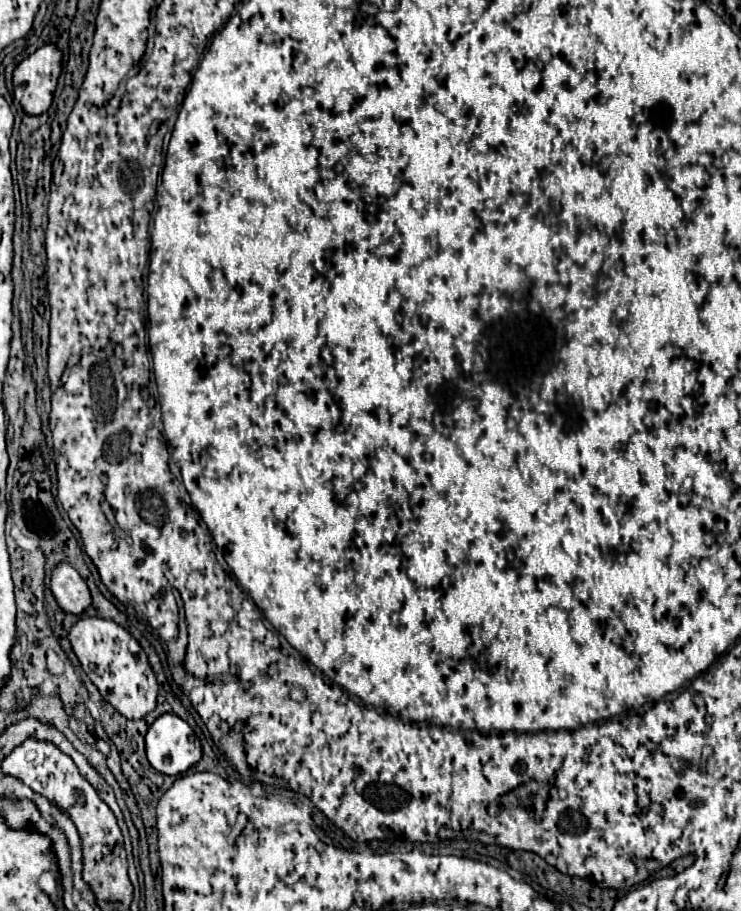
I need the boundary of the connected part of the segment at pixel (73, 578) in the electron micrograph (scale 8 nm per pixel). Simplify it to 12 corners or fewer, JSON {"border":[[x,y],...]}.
{"border":[[68,563],[52,571],[58,605],[82,615],[92,605],[86,581]]}

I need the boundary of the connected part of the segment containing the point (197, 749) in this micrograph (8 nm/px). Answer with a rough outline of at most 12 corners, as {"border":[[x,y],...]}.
{"border":[[164,713],[146,733],[156,771],[180,775],[202,759],[184,719]]}

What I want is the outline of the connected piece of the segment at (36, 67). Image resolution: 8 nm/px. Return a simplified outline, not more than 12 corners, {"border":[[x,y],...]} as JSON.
{"border":[[42,45],[14,69],[14,95],[44,113],[62,73],[62,51]]}

